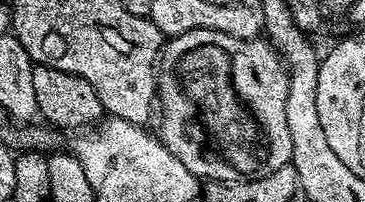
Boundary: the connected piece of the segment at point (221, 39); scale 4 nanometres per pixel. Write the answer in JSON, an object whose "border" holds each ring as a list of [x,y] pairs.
{"border":[[[197,27],[188,33],[180,33],[165,40],[160,56],[160,62],[156,67],[156,78],[158,80],[158,90],[156,92],[156,107],[160,114],[158,119],[157,138],[188,169],[193,175],[197,175],[199,180],[213,181],[218,185],[227,183],[245,183],[251,179],[263,179],[268,173],[276,169],[287,166],[290,163],[290,154],[292,153],[292,137],[288,137],[288,120],[284,113],[284,105],[288,102],[288,81],[290,76],[280,58],[279,52],[265,38],[257,39],[237,39],[228,33],[220,33],[212,29]]]}

